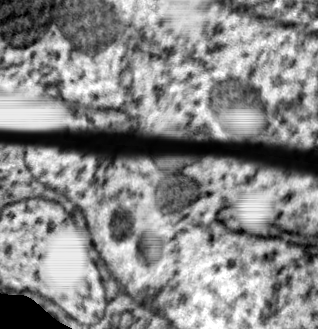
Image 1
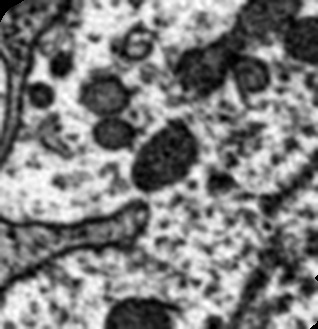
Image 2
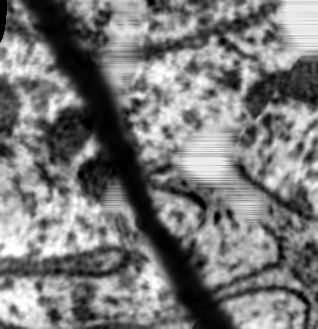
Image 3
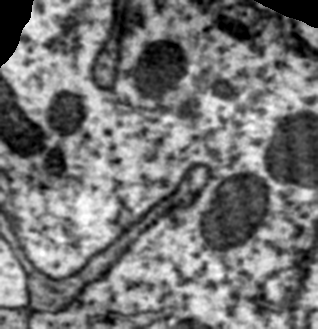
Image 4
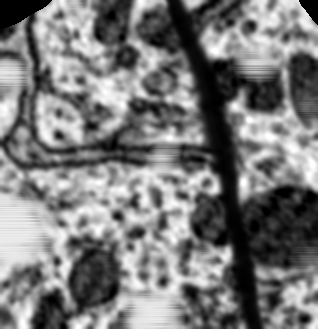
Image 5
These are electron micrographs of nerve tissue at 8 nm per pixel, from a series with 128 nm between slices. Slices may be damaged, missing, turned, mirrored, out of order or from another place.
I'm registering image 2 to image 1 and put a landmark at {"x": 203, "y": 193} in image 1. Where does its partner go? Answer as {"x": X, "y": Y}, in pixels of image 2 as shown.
{"x": 127, "y": 85}

